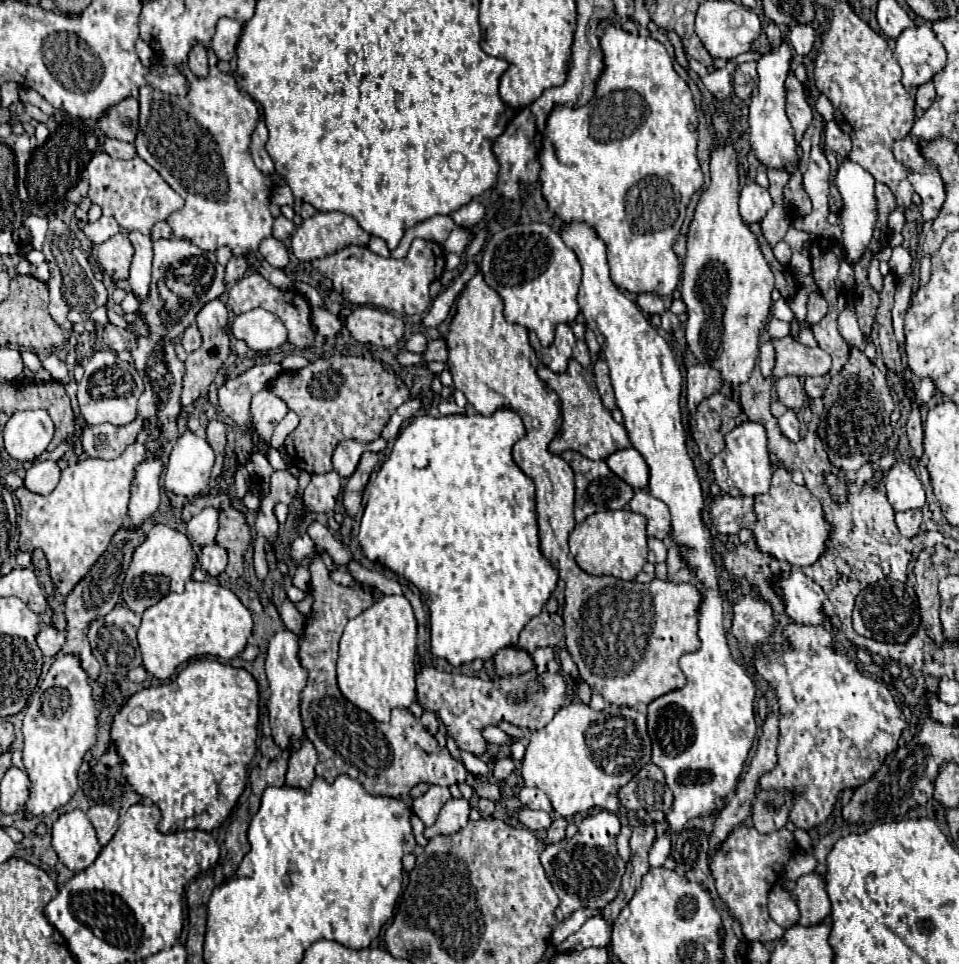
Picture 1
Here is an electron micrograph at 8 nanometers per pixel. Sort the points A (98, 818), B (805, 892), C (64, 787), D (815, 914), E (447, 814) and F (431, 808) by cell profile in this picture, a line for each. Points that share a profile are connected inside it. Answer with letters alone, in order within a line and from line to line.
A
B D
C
E
F

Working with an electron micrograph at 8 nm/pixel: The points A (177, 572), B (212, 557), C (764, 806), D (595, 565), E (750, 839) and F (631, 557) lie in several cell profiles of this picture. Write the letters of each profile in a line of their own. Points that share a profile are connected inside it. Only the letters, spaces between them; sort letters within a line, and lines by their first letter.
A
B
C
D F
E

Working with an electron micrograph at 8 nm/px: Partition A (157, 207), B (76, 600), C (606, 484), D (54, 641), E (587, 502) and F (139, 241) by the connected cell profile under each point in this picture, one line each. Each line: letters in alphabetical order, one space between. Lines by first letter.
A
B
C E
D
F

